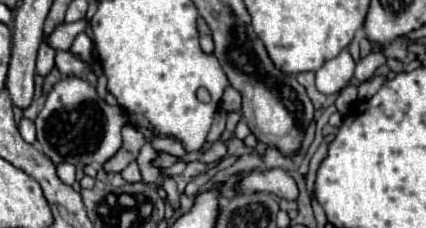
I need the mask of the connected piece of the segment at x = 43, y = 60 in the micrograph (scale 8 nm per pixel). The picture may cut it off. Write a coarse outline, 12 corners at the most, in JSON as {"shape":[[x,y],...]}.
{"shape":[[43,41],[37,73],[47,75],[55,65],[55,49]]}

